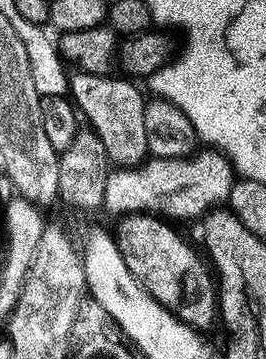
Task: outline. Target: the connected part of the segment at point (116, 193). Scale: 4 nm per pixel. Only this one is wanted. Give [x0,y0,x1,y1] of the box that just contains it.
[104,156,232,224]

